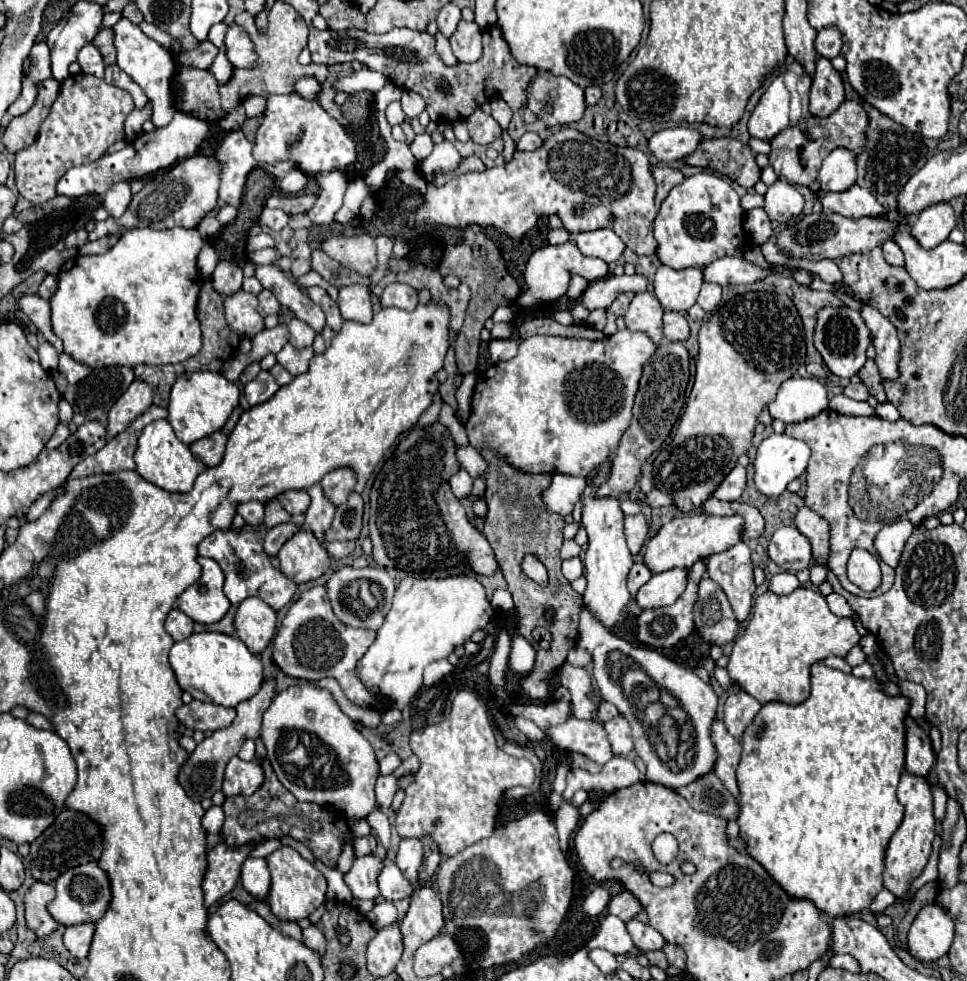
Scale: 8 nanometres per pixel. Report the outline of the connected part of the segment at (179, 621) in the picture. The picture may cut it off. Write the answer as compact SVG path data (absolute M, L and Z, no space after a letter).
M172 609L166 617L166 631L174 641L182 641L188 635L192 635L192 627L194 627L194 621L178 609Z

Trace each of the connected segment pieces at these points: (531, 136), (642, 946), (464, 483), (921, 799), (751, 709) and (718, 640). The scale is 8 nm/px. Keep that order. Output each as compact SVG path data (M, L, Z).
M524 133L522 139L516 143L516 151L536 151L542 145L542 139L536 133Z
M630 919L630 921L626 923L626 929L628 929L628 933L630 933L634 945L636 945L642 953L646 953L646 951L656 951L656 949L662 949L662 947L664 947L664 937L662 937L658 931L654 931L650 925L640 923L638 919Z
M460 469L456 475L452 475L450 487L452 487L454 495L456 495L458 499L462 499L462 497L468 497L468 495L470 495L470 491L472 491L472 481L474 481L474 479L468 475L468 471Z
M904 773L900 777L898 785L898 801L904 805L906 815L898 831L892 835L888 849L886 849L886 859L884 859L884 889L888 889L896 899L908 893L910 883L922 873L922 869L928 863L928 857L932 853L932 841L936 837L936 819L934 819L934 809L932 809L932 791L930 785L924 777L914 777Z
M744 691L732 693L724 705L724 725L728 733L736 739L742 739L746 727L752 723L756 713L760 711L760 703Z
M702 577L698 601L694 603L694 625L698 635L712 645L724 647L738 635L738 621L726 593L710 577Z

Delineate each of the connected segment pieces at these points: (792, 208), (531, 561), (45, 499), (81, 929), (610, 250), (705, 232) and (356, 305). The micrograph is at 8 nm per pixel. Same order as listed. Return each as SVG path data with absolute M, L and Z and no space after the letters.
M778 179L776 183L772 183L768 187L766 201L764 201L764 211L772 221L786 223L792 217L798 217L802 207L804 207L804 199L796 191L796 187L792 187L790 183Z
M524 555L524 563L520 563L520 567L524 567L524 573L540 583L542 587L548 585L548 573L546 573L546 567L540 563L540 559L536 559L536 555Z
M60 487L60 489L50 491L50 493L46 493L46 495L42 495L42 497L40 497L40 499L38 499L38 501L36 501L32 507L30 507L30 511L28 511L26 519L30 519L30 521L32 521L32 519L38 519L38 517L42 515L42 511L44 511L44 509L50 505L50 501L54 499L54 495L58 495L60 491L62 491L62 487Z
M94 923L70 925L64 931L64 945L76 959L86 959L94 935Z
M612 229L576 233L574 241L586 257L600 257L606 263L616 263L624 251L622 239Z
M714 173L686 177L662 201L654 221L654 237L658 243L656 257L672 269L708 265L726 255L740 255L744 243L740 197L728 181Z
M348 285L340 289L338 307L344 319L370 323L372 321L372 303L370 303L370 289L364 285Z

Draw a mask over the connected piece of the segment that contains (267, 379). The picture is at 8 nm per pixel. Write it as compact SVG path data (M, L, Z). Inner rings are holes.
M260 371L246 387L244 387L244 397L246 401L254 407L264 401L268 401L274 393L278 391L278 383L268 371Z

